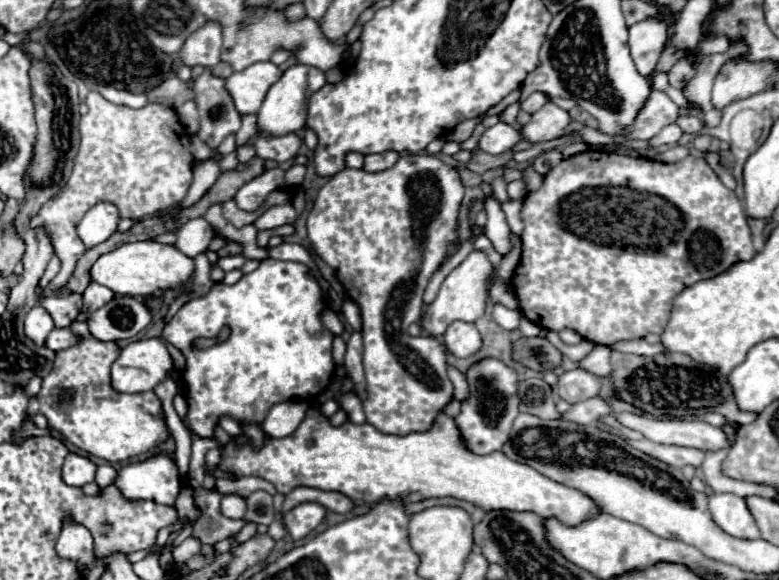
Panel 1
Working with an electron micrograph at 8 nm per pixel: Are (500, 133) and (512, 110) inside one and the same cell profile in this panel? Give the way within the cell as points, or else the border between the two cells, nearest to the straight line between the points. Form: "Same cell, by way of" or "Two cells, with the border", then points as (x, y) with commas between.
Two cells, with the border (499, 122), (507, 123), (508, 125), (511, 125), (513, 128), (516, 128), (519, 132), (521, 132)

